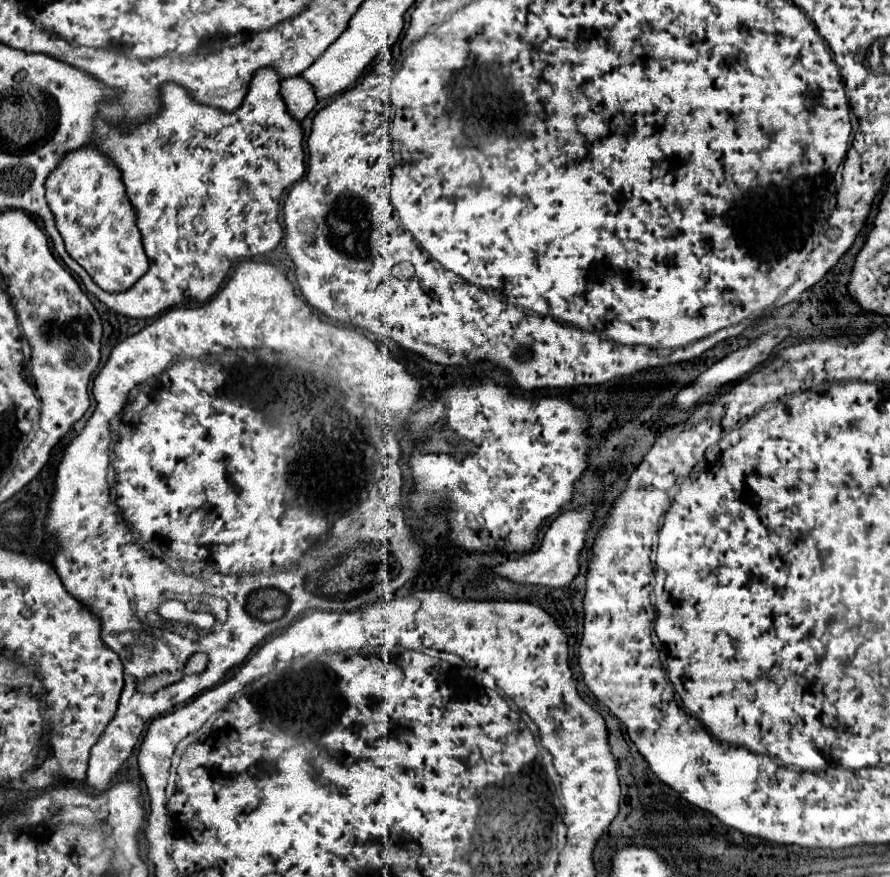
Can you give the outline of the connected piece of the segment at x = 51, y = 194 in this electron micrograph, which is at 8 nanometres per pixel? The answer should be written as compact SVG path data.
M93 142L67 152L45 182L47 204L67 252L107 292L129 290L145 272L147 256L137 228L137 212L125 194L121 170Z

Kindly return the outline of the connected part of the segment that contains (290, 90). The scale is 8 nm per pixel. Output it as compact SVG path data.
M289 78L289 80L281 80L281 98L287 106L287 112L295 118L295 120L303 120L317 104L315 92L313 88L303 80L303 78Z

